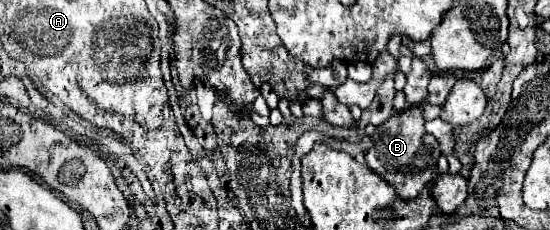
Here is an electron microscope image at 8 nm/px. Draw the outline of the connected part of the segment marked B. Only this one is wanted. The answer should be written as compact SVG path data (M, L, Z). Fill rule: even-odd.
M411 107L407 111L395 111L391 119L377 127L371 141L373 147L365 153L367 167L381 175L403 201L411 201L419 197L419 193L435 179L437 175L437 159L441 155L439 141L425 131L425 119L421 117L421 107Z

